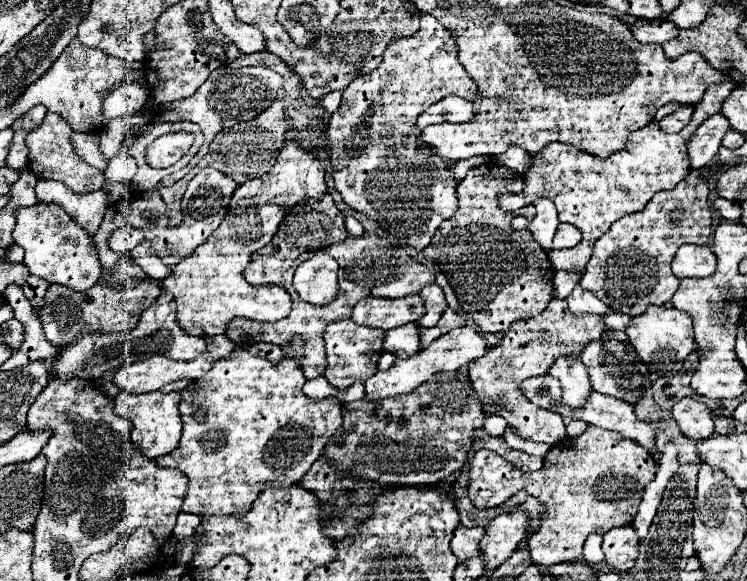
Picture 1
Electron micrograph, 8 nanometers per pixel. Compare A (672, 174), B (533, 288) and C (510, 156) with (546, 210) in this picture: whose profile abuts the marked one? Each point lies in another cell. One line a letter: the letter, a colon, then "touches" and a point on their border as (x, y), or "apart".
A: touches (553, 202)
B: touches (528, 228)
C: apart

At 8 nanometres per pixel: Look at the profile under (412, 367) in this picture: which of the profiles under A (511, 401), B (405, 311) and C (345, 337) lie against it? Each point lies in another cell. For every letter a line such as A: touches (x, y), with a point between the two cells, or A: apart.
A: touches (478, 357)
B: apart
C: touches (371, 375)

